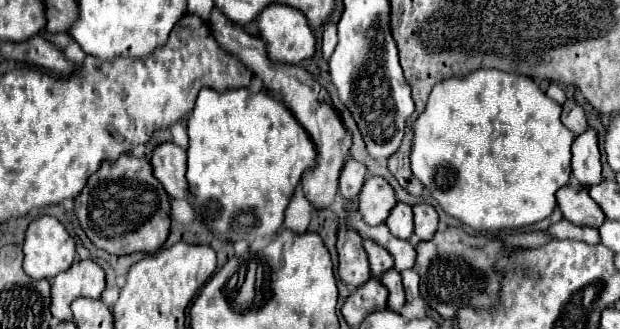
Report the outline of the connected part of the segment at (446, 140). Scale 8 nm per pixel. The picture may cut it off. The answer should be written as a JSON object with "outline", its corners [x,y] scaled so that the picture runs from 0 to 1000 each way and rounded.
{"outline":[[[773,207],[747,237],[727,231],[702,255],[682,347],[666,371],[663,523],[708,614],[718,650],[769,705],[844,693],[882,663],[895,632],[895,584],[921,535],[921,438],[927,426],[905,365],[905,322],[882,298],[847,231]]]}

